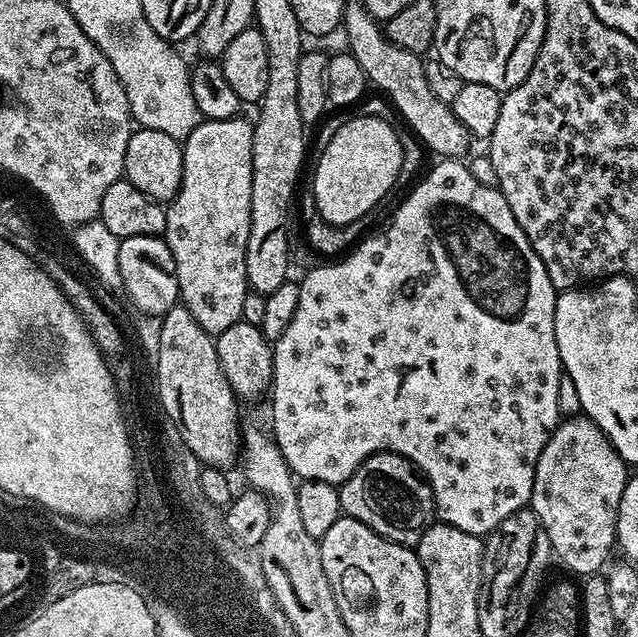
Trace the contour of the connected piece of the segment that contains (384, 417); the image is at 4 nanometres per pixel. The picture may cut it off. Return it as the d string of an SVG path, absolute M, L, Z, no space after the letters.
M439 159L436 162L436 165L424 175L423 182L400 203L399 210L392 215L387 229L385 225L378 231L372 232L346 255L340 256L330 263L319 263L323 265L309 270L304 277L301 277L299 294L297 295L297 311L293 311L293 319L289 319L289 327L285 327L285 335L281 335L273 342L273 375L271 376L271 388L269 390L271 425L269 424L269 429L275 438L281 455L285 459L285 463L291 468L296 478L304 481L320 481L338 487L342 485L345 479L349 479L349 475L353 475L353 471L357 471L359 464L367 457L371 457L375 453L401 454L406 461L410 461L419 470L427 484L430 485L438 520L442 524L458 527L461 531L469 531L469 535L483 537L498 529L499 524L503 521L512 520L516 516L514 513L522 505L524 508L530 502L537 459L541 459L541 451L545 451L545 443L549 443L553 431L561 420L559 404L557 403L557 391L561 387L561 379L565 374L561 363L561 355L557 351L557 335L553 335L553 311L555 310L557 290L554 283L549 279L545 263L539 258L537 251L533 251L525 231L521 231L521 227L517 227L517 219L513 219L513 211L509 211L509 203L505 203L503 194L499 192L498 188L485 187L481 183L477 183L477 179L473 179L470 168L462 160Z

